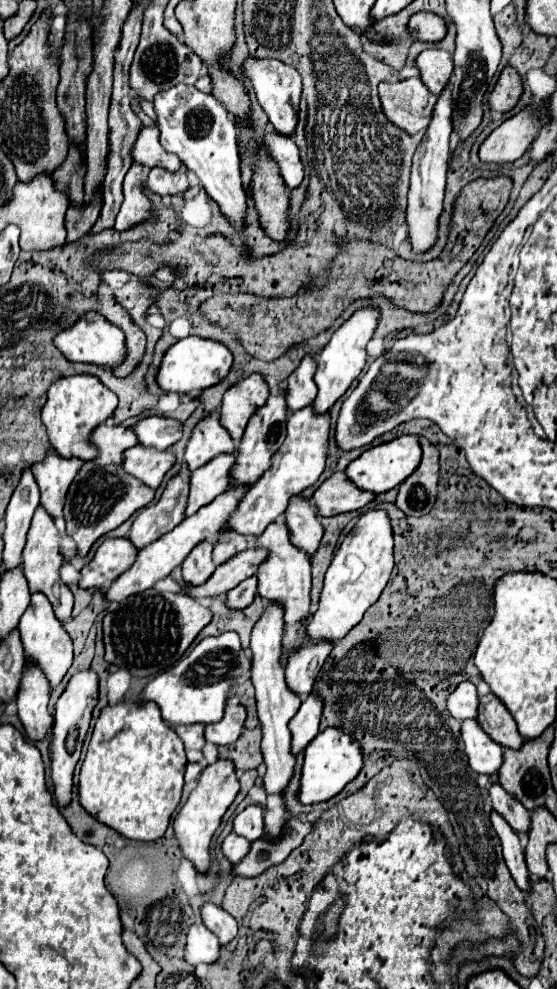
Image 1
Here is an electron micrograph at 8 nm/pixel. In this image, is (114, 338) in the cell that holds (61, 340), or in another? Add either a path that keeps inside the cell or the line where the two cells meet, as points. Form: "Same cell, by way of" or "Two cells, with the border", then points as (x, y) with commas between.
Same cell, by way of (87, 346)

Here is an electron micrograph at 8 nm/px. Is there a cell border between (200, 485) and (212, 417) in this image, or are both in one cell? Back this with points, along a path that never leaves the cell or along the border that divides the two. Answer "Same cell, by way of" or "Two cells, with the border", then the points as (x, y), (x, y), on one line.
Two cells, with the border (190, 471), (196, 471), (197, 468), (204, 466), (207, 462), (209, 462), (209, 460), (212, 460), (215, 456), (231, 453), (237, 449)

